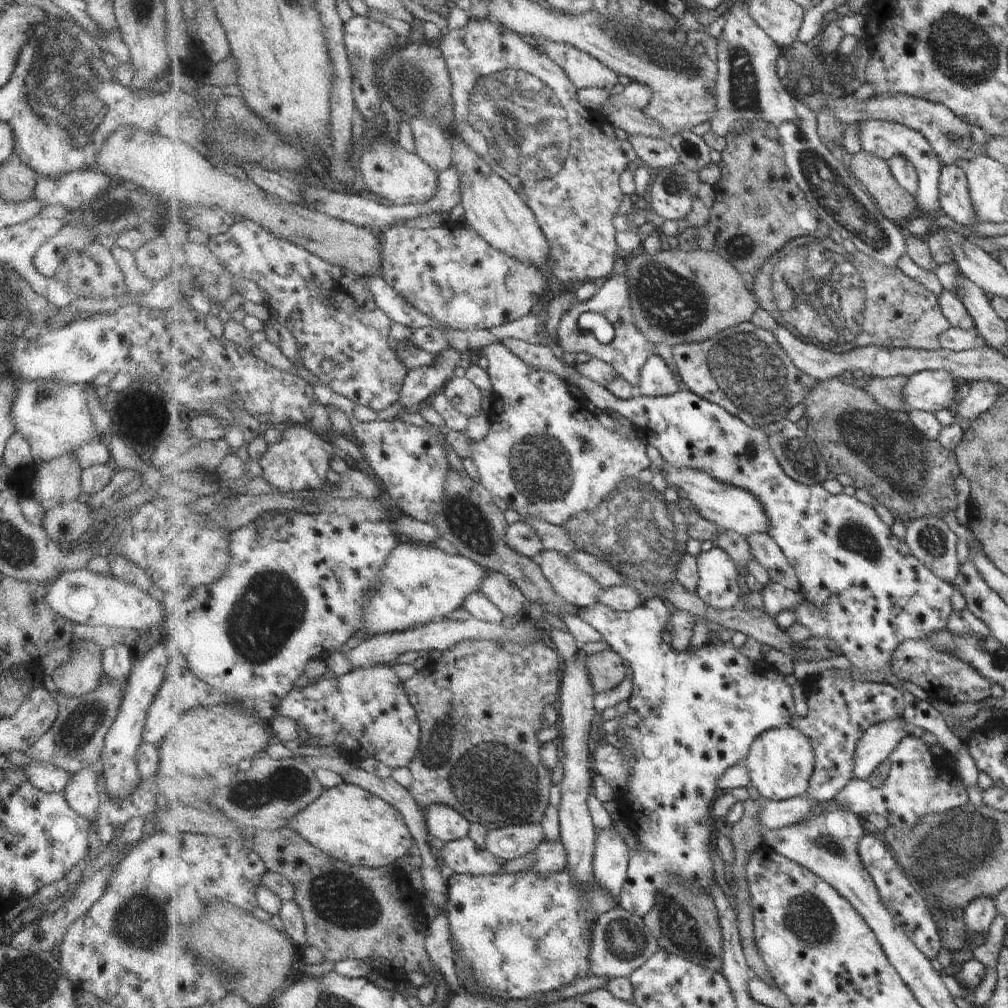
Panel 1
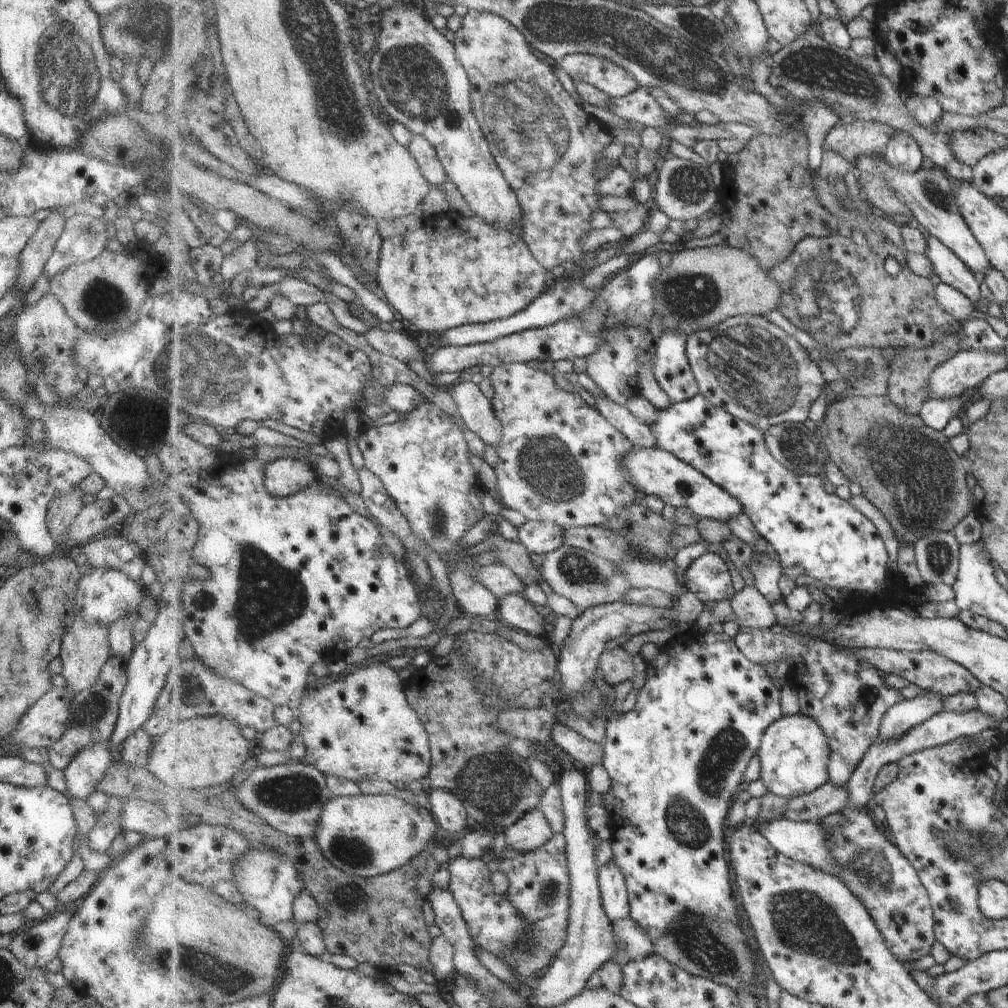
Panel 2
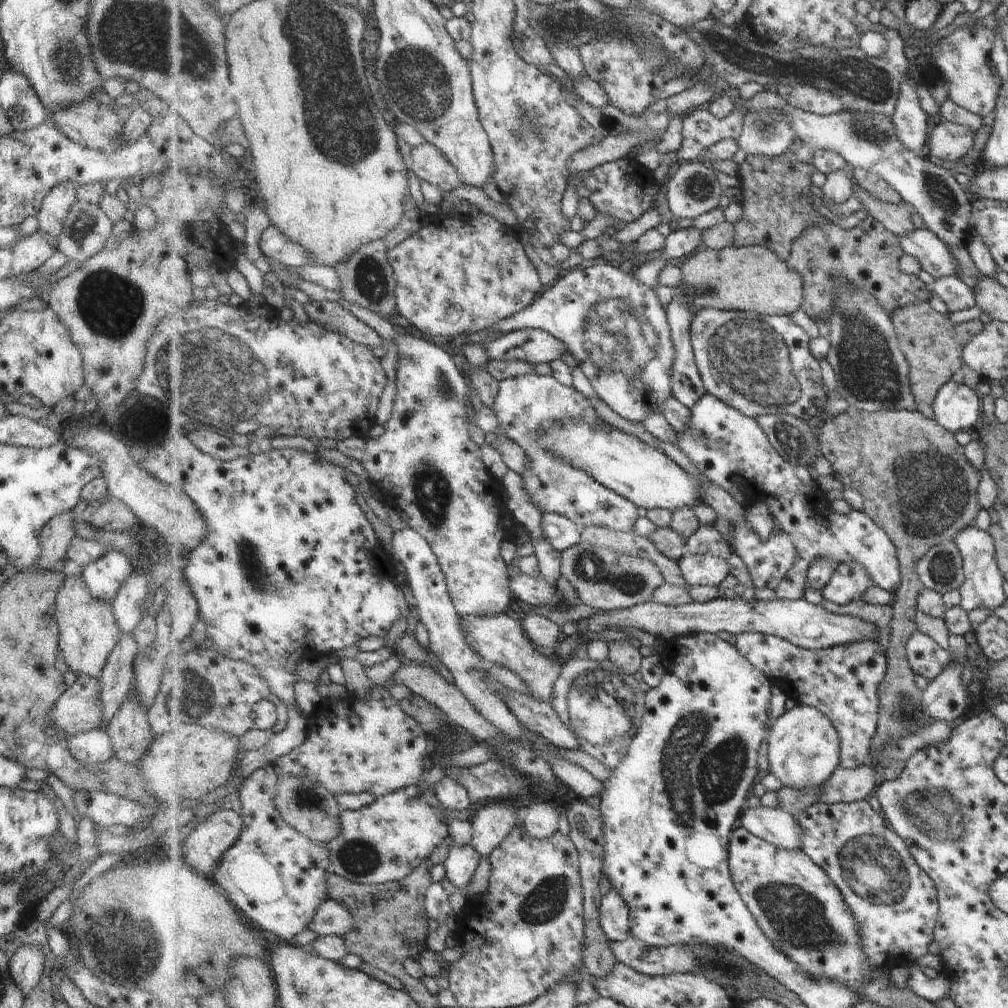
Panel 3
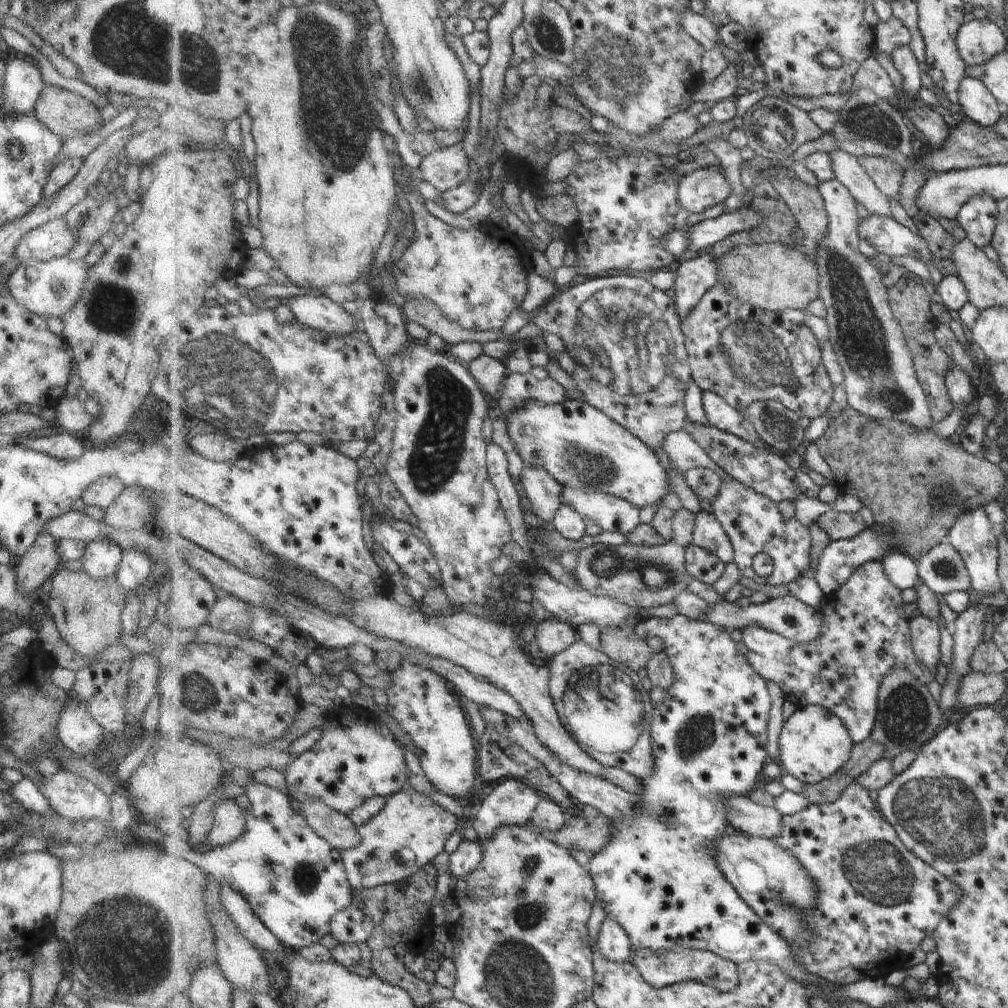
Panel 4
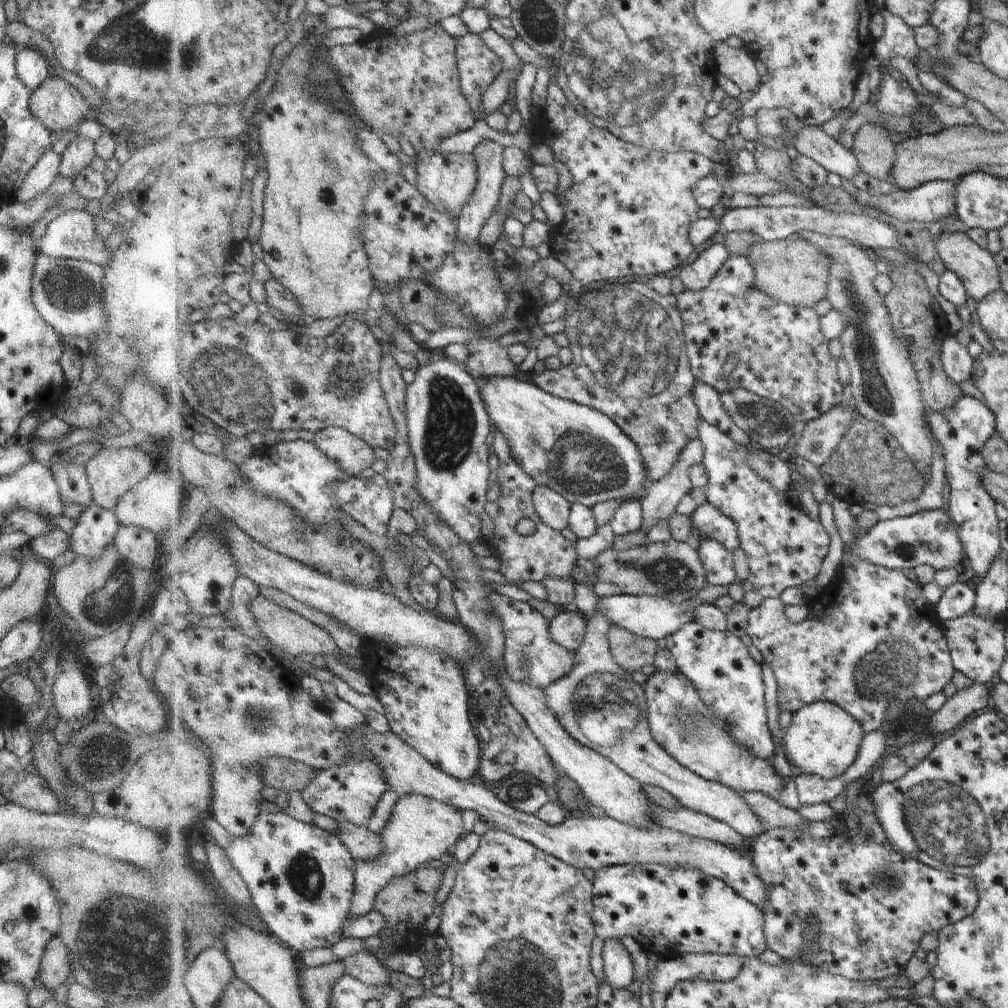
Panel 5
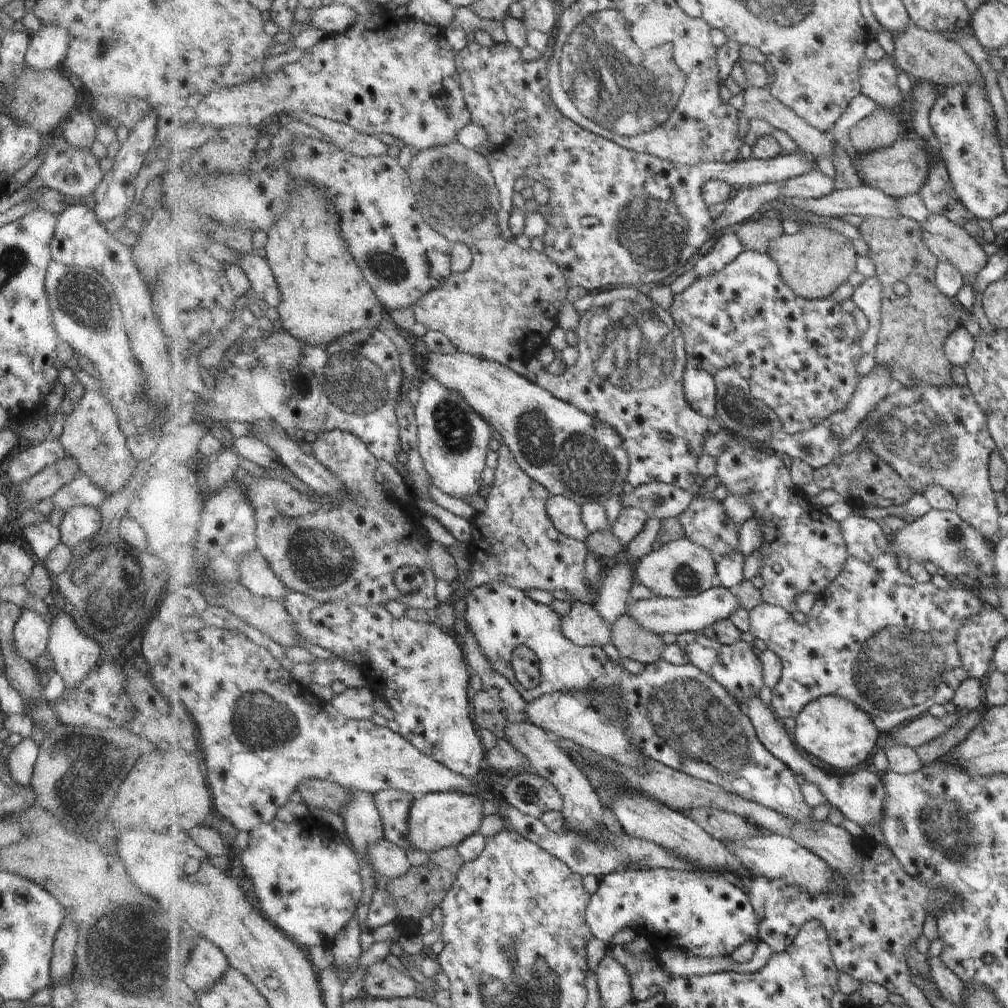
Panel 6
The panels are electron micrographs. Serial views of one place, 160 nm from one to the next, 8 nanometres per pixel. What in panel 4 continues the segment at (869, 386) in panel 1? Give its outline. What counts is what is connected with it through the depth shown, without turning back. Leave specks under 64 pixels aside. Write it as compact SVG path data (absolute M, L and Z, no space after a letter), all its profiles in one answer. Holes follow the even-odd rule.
M903 277L895 286L888 288L888 294L896 320L900 322L901 327L904 329L905 339L912 352L917 377L925 393L928 394L928 404L932 410L932 418L935 423L938 423L945 420L955 410L945 384L945 377L949 370L953 368L955 362L937 344L934 328L937 328L938 322L935 320L935 316L931 314L929 287L924 283L915 284L915 280Z

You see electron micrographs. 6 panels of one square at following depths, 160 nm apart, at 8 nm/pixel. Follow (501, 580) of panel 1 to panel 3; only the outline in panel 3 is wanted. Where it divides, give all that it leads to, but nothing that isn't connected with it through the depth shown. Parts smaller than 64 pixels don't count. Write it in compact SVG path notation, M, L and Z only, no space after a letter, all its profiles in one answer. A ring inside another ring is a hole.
M514 610L513 612L521 620L528 638L535 646L552 648L556 651L560 649L560 645L557 644L557 638L561 636L562 630L557 627L555 622L530 612L527 612L525 615L516 613Z

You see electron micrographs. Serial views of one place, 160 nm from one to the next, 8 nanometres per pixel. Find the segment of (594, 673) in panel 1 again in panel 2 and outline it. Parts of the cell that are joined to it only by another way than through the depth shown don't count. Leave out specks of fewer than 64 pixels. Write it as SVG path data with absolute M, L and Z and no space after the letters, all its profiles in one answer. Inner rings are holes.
M622 647L604 652L600 659L600 670L607 685L611 687L632 680L635 674L633 658Z

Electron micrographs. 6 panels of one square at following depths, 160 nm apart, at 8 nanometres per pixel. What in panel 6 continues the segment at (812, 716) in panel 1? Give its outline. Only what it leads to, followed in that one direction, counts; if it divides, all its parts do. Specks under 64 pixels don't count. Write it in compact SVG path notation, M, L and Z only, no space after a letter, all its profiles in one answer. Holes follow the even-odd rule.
M850 515L840 523L850 555L844 564L844 571L835 579L835 582L829 585L829 588L823 594L817 596L812 609L807 614L808 621L805 624L797 624L793 620L791 613L787 612L783 607L768 605L762 602L750 611L750 634L755 638L765 641L768 648L776 652L777 656L781 659L782 675L780 681L771 689L771 708L779 719L793 718L795 720L809 703L825 695L838 694L857 704L857 706L864 707L864 711L871 717L871 720L876 724L881 734L885 734L891 732L893 728L900 728L903 724L908 724L910 721L928 713L931 706L935 706L935 704L947 704L947 702L951 702L955 698L956 690L965 679L969 678L961 664L960 644L958 643L960 628L962 622L974 617L985 608L985 605L965 586L962 588L949 587L948 589L939 589L935 584L921 583L915 580L908 572L904 573L899 568L897 556L892 555L892 548L885 532L883 532L883 528L877 524L876 520L864 516L857 517Z

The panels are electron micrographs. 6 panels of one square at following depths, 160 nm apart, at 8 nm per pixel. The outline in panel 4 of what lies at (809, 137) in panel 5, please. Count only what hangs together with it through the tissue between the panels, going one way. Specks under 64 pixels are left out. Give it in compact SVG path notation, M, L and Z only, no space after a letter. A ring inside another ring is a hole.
M839 149L830 152L829 155L833 160L836 179L852 193L853 198L868 211L869 215L877 214L885 218L893 216L890 198L877 188L857 158L851 158Z

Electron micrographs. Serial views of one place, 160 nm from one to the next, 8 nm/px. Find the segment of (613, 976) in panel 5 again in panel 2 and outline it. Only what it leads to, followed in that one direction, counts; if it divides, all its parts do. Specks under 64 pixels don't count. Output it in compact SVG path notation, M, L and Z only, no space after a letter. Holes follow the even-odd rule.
M615 857L600 868L600 888L605 912L608 913L611 922L625 920L631 916L628 885Z

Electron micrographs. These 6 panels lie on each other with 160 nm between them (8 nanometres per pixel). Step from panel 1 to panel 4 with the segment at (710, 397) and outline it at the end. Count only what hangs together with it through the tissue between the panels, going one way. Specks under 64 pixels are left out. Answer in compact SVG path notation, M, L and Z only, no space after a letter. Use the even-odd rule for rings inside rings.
M723 280L705 294L689 316L681 321L681 326L695 383L703 391L715 392L721 396L741 414L755 403L770 400L783 404L799 418L813 420L827 414L836 386L825 370L821 358L821 341L815 338L811 328L805 324L803 311L789 310L777 314L757 310L751 304L737 300L729 292L729 284Z

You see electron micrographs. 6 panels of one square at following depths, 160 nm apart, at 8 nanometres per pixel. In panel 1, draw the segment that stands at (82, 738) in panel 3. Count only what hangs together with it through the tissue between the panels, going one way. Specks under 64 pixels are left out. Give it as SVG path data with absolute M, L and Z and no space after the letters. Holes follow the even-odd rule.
M98 765L85 766L81 771L71 774L67 786L61 793L64 796L65 803L81 818L88 823L95 822L97 806L103 798L97 792L97 773Z

